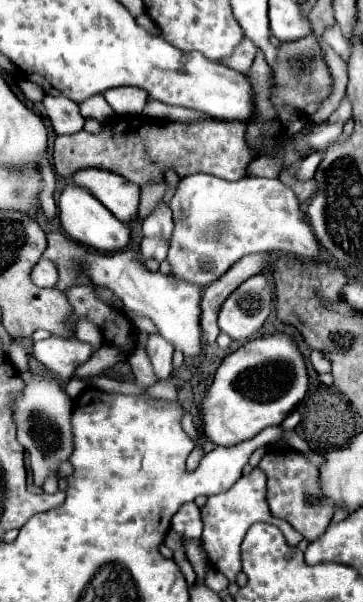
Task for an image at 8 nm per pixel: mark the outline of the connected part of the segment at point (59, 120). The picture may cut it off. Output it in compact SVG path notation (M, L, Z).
M44 96L42 102L56 134L74 134L82 130L84 118L76 102L64 96Z

